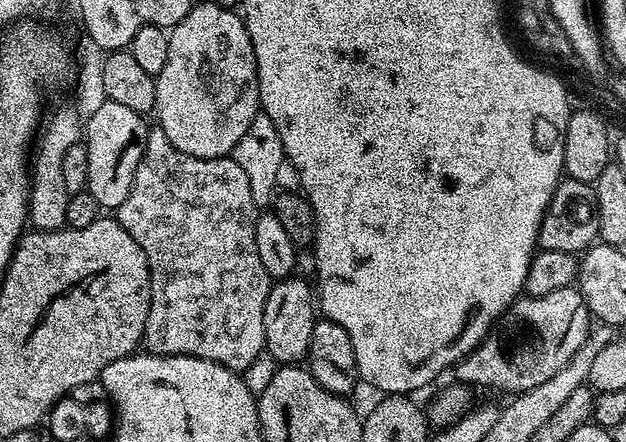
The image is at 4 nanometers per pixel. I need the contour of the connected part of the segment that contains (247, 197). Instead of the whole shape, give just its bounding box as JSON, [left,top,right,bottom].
[115,126,271,374]

